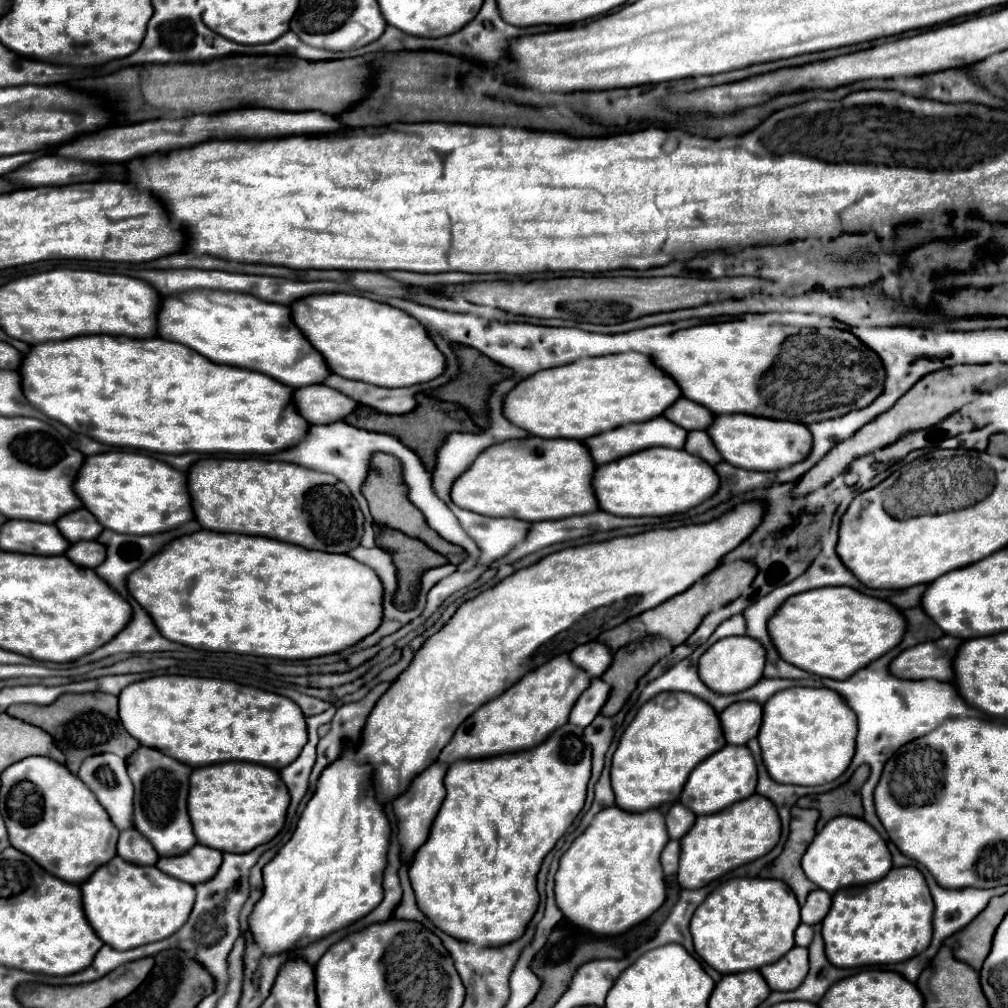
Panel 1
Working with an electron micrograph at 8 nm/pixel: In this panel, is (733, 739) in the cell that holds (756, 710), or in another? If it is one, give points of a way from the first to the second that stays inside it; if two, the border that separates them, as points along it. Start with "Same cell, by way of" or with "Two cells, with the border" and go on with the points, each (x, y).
Same cell, by way of (745, 727), (736, 738)

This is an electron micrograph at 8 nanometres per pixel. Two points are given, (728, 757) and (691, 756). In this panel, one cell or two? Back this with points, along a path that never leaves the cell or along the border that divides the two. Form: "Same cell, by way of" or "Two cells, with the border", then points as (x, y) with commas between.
Two cells, with the border (679, 802), (680, 795), (690, 773), (704, 759), (711, 757), (727, 744)

